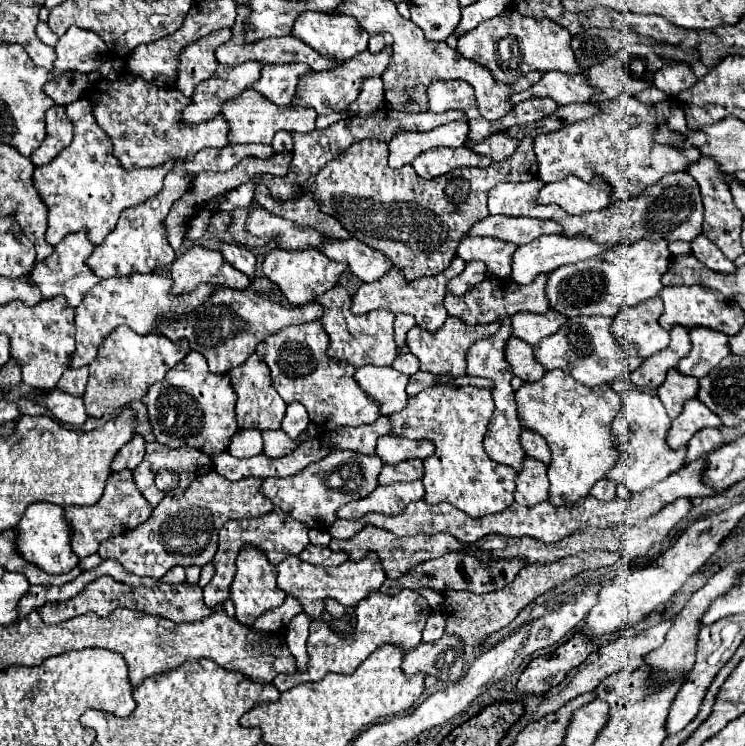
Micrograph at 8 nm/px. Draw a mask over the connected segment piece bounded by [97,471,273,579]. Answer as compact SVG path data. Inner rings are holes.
M209 471L195 479L181 495L167 495L155 509L147 523L141 523L125 535L111 537L99 545L103 559L117 559L129 573L141 577L163 577L173 565L205 565L211 563L217 551L217 533L229 521L237 517L261 517L273 511L273 503L259 491L261 479L243 477L239 481L227 481L219 473Z

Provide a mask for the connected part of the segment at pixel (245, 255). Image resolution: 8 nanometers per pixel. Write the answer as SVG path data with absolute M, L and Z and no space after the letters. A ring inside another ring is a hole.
M221 243L219 251L223 255L223 259L227 259L227 263L231 263L235 269L243 271L249 275L249 279L253 281L255 277L255 255L239 245L229 245L229 243Z

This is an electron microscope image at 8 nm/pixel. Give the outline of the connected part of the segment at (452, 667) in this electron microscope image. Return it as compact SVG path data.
M443 635L433 643L419 643L403 657L403 671L423 671L441 681L457 681L463 675L463 641L457 635Z

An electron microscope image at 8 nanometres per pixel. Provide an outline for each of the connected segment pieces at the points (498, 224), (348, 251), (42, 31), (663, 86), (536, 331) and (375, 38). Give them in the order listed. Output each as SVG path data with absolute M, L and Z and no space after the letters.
M489 215L475 223L467 235L487 235L497 239L507 239L517 245L531 243L541 235L561 233L561 227L555 221L541 221L531 217L507 217L507 215Z
M357 239L347 241L329 241L321 249L333 261L345 261L353 275L357 275L365 283L373 283L381 279L391 267L391 259L385 257L381 251L365 247L365 243Z
M39 23L37 25L37 37L43 41L43 43L47 43L47 45L51 45L51 47L55 47L55 43L57 43L57 35L47 27L47 23Z
M673 63L663 65L655 73L655 87L665 91L667 95L677 95L697 83L697 77L693 75L691 67L687 63Z
M549 309L543 315L535 313L517 313L511 317L513 321L513 335L527 341L529 345L537 345L543 337L549 337L559 331L559 327L567 321L565 315L559 315L559 311Z
M383 33L383 35L371 35L369 37L369 49L373 49L373 51L381 51L385 45L391 45L391 43L393 43L393 39L387 33Z

